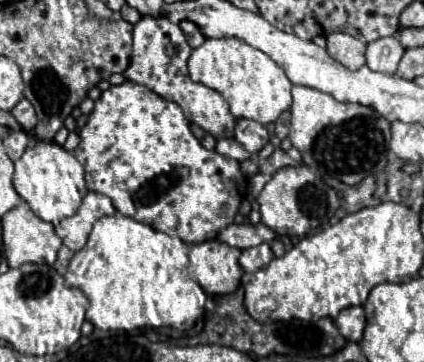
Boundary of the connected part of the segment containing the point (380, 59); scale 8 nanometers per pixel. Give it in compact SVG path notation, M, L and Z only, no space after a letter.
M393 36L389 38L379 38L377 42L367 44L367 66L375 72L385 72L385 74L395 74L401 58L405 54L405 48L401 42Z

